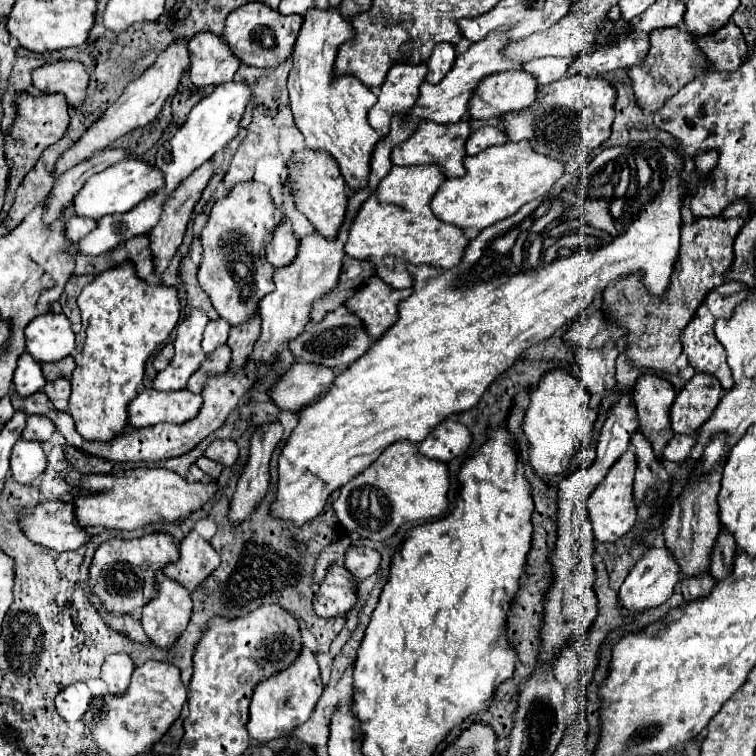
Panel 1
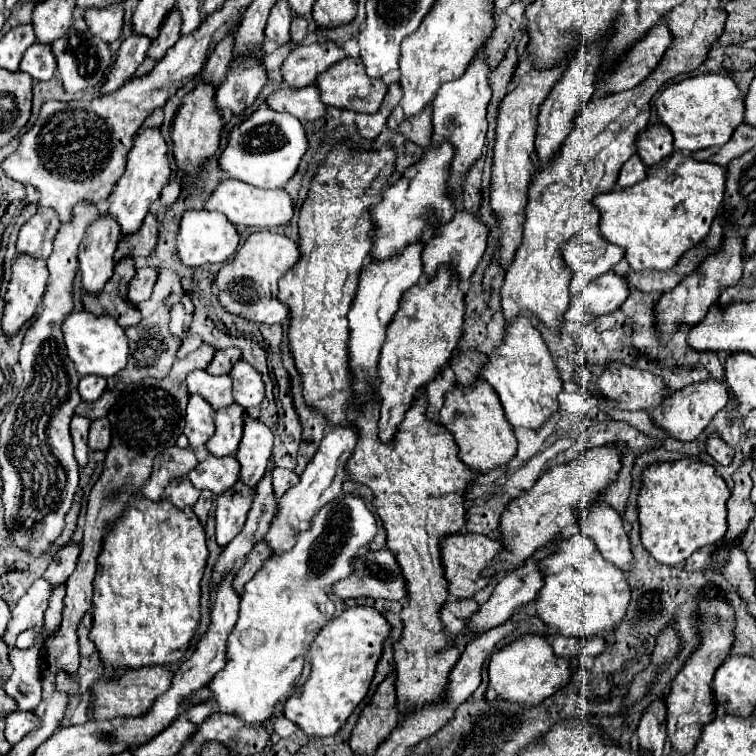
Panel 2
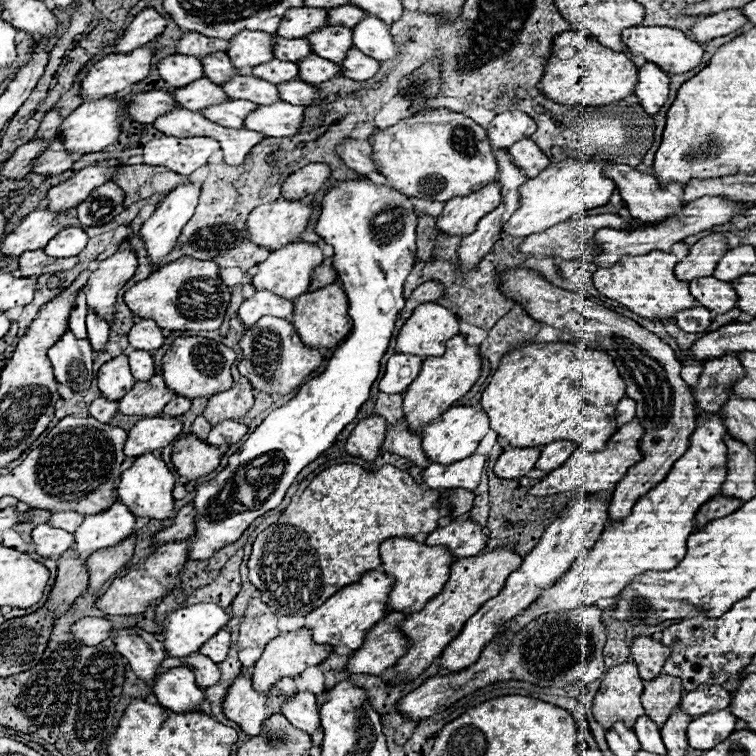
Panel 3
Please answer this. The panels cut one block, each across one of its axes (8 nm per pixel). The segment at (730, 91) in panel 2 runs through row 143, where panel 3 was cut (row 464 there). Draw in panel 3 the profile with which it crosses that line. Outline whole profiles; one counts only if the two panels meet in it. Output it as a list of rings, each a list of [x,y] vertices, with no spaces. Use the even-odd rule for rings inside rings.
[[[702,412],[696,420],[696,430],[690,436],[690,448],[682,458],[674,462],[670,474],[634,504],[630,516],[606,528],[594,548],[582,554],[572,564],[570,572],[562,576],[562,580],[546,588],[542,596],[536,598],[522,614],[502,624],[500,634],[506,628],[518,632],[522,624],[528,624],[548,612],[584,608],[596,604],[600,598],[618,596],[634,580],[634,576],[640,576],[648,570],[664,572],[674,568],[686,556],[686,540],[694,532],[694,516],[698,508],[706,504],[706,500],[718,496],[726,480],[728,448],[724,434],[724,418],[720,414]]]

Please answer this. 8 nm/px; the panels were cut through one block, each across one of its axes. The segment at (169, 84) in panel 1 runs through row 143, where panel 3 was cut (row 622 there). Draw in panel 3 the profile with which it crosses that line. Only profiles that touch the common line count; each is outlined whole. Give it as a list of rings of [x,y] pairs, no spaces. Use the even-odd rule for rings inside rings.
[[[82,618],[72,624],[70,632],[74,632],[74,638],[82,644],[100,644],[114,634],[114,626],[106,618]]]

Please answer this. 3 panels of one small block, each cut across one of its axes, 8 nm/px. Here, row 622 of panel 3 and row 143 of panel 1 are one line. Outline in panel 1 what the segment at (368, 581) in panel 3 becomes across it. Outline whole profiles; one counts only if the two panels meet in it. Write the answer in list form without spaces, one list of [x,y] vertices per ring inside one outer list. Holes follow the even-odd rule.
[[[338,8],[310,10],[304,18],[304,26],[294,44],[292,70],[288,76],[290,108],[296,128],[304,134],[306,146],[328,152],[354,190],[364,188],[370,174],[370,154],[380,140],[378,132],[368,124],[368,110],[376,104],[376,96],[358,78],[336,78],[334,62],[340,44],[350,40],[354,30],[350,22],[338,16]]]

